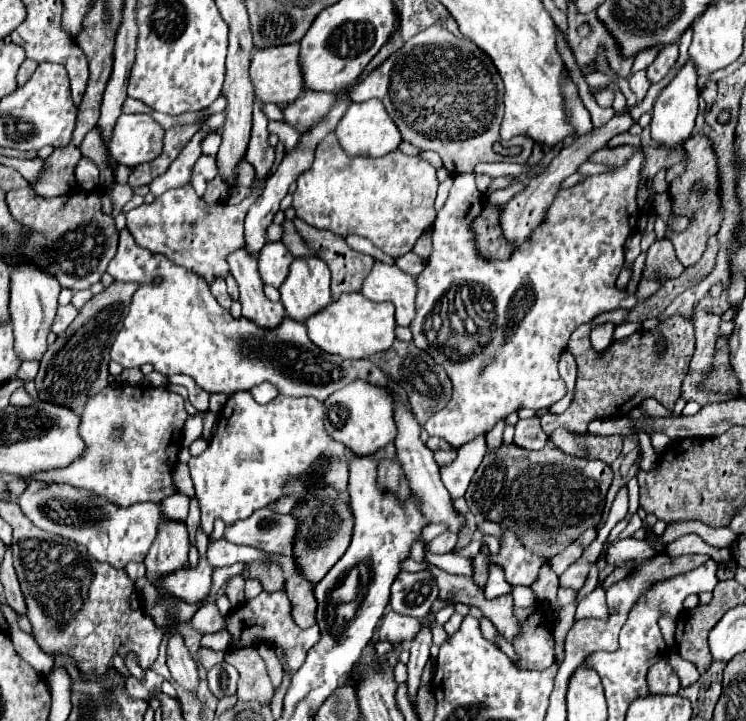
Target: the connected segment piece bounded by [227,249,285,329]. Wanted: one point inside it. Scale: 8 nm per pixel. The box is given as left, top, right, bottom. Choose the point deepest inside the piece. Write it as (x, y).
(257, 308)

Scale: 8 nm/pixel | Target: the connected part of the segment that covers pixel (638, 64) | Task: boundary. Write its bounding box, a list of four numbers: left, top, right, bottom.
[627,49,657,78]

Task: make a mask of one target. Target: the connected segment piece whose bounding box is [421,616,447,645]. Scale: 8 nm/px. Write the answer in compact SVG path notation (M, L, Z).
M427 616L425 619L421 619L421 627L425 627L429 623L429 629L431 629L431 635L433 635L433 643L435 645L443 645L447 641L447 633L445 629L435 621L435 619L430 619Z

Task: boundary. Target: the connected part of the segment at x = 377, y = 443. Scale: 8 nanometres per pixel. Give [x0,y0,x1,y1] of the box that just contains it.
[325,381,395,457]

